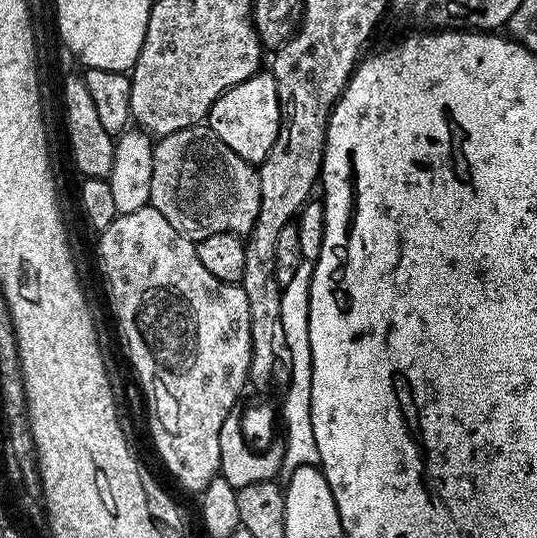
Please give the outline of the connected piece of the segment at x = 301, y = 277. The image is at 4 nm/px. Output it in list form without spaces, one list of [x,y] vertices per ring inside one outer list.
[[[301,260],[295,277],[284,285],[280,298],[280,321],[287,337],[289,351],[289,385],[285,397],[279,400],[279,420],[285,423],[284,452],[280,471],[288,474],[299,470],[299,466],[320,465],[319,446],[315,446],[315,430],[311,430],[311,342],[309,341],[310,280],[314,273],[312,260]]]

